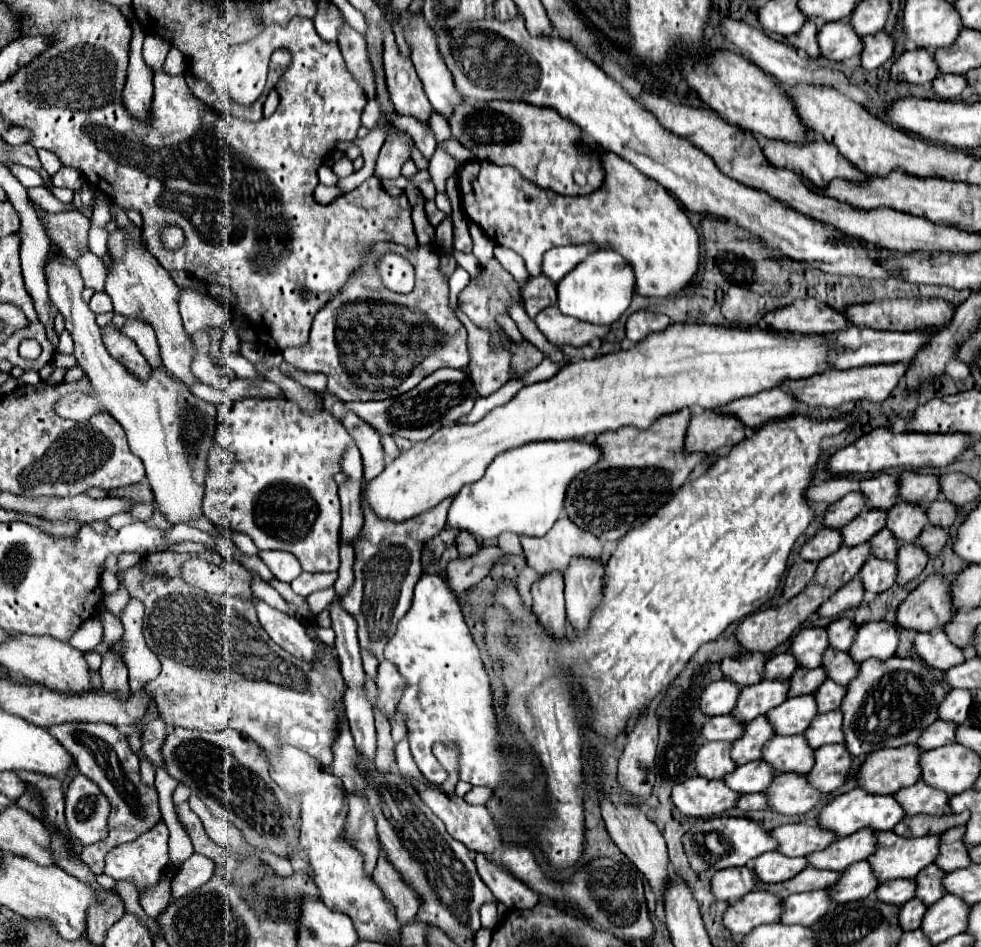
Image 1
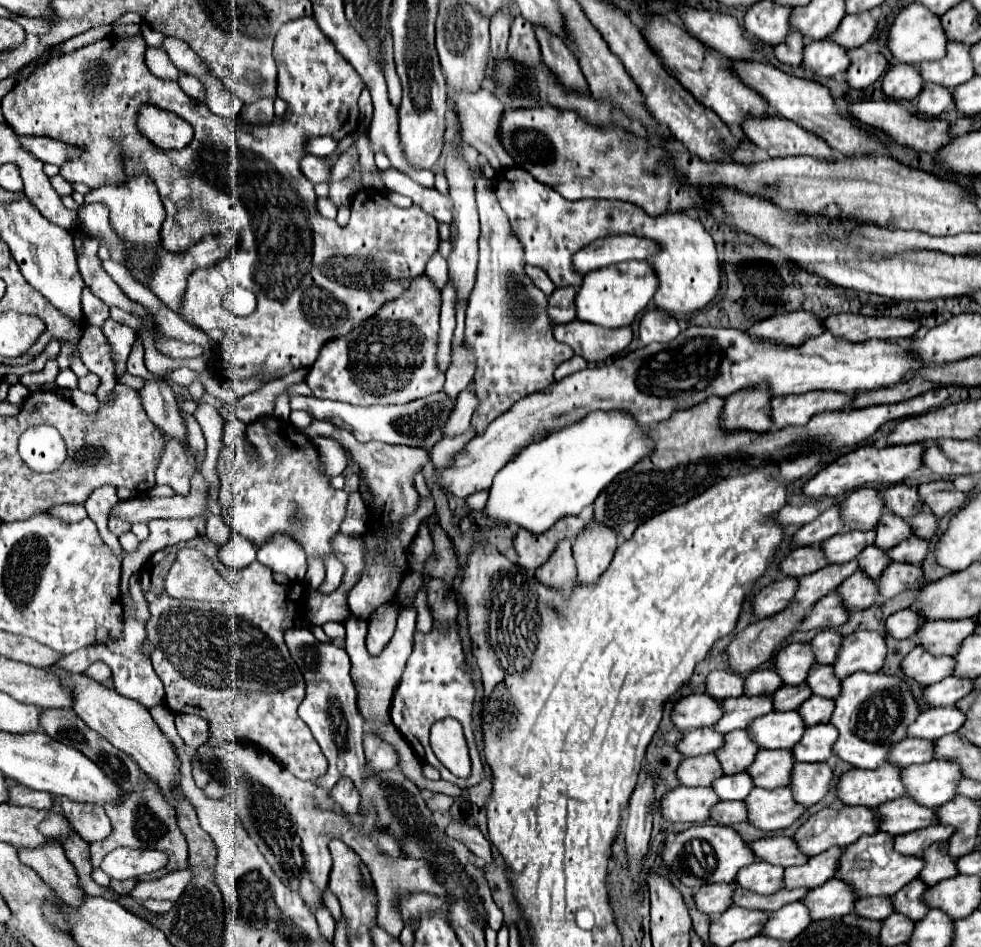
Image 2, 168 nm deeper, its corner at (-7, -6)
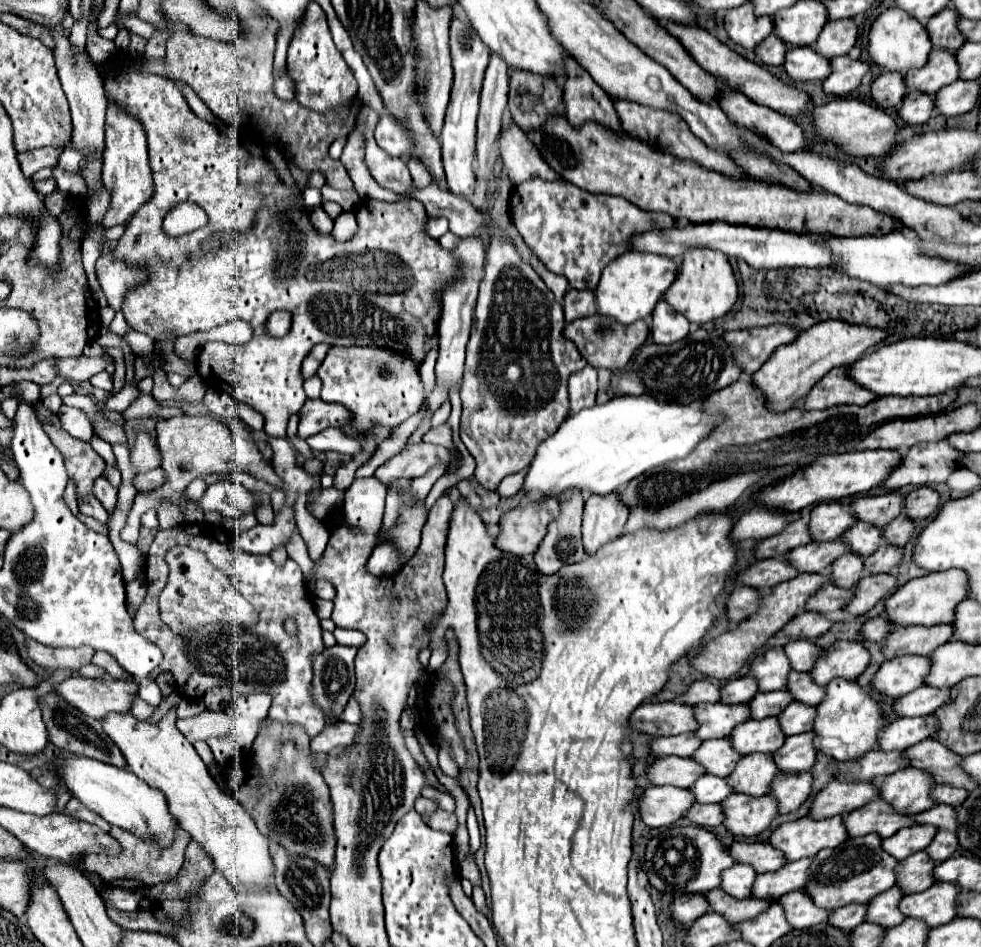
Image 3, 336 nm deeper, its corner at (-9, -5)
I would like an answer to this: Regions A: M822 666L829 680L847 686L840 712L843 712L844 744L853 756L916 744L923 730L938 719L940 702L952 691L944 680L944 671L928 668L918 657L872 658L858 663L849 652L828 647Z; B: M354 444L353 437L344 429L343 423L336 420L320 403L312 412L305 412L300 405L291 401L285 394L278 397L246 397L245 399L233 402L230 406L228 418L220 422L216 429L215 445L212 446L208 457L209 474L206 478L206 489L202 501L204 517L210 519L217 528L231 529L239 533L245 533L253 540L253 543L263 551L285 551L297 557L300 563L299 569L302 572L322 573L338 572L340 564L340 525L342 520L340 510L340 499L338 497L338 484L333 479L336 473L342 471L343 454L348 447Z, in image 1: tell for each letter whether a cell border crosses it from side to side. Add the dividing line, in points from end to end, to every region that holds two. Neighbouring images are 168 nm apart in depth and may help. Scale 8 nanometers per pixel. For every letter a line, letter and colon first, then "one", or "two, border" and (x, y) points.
A: two, border (860, 663), (858, 672), (845, 685)
B: one

